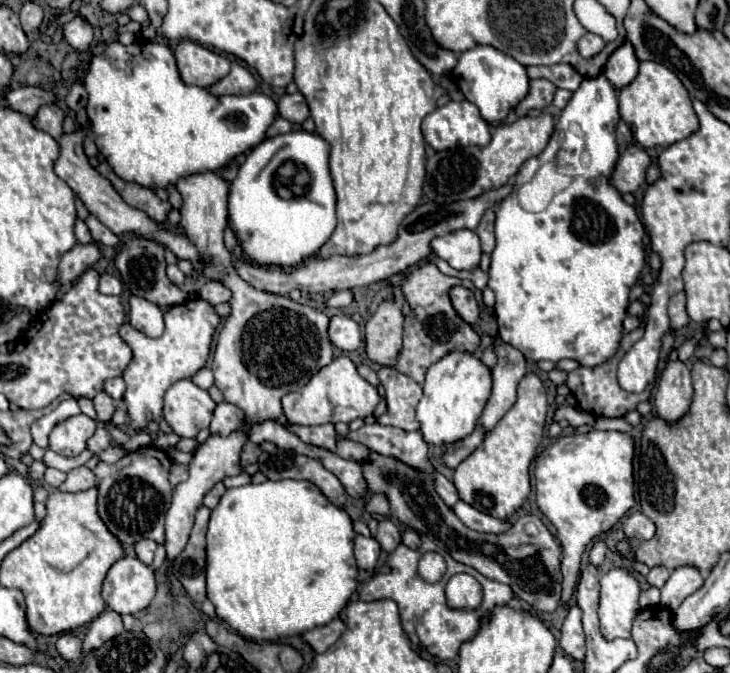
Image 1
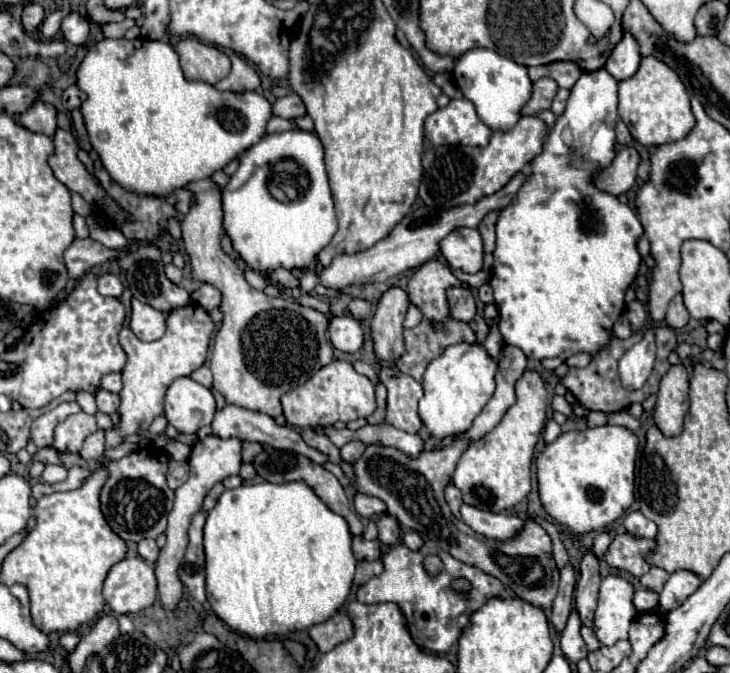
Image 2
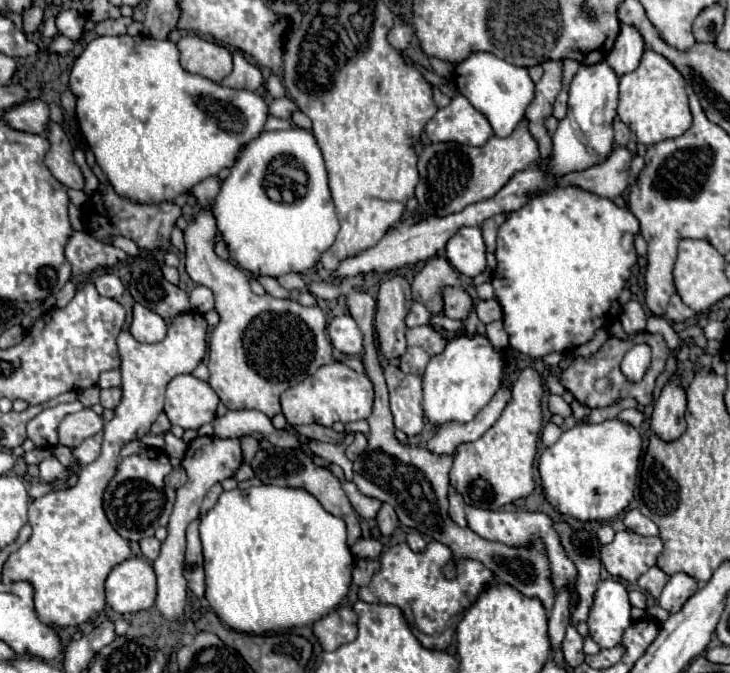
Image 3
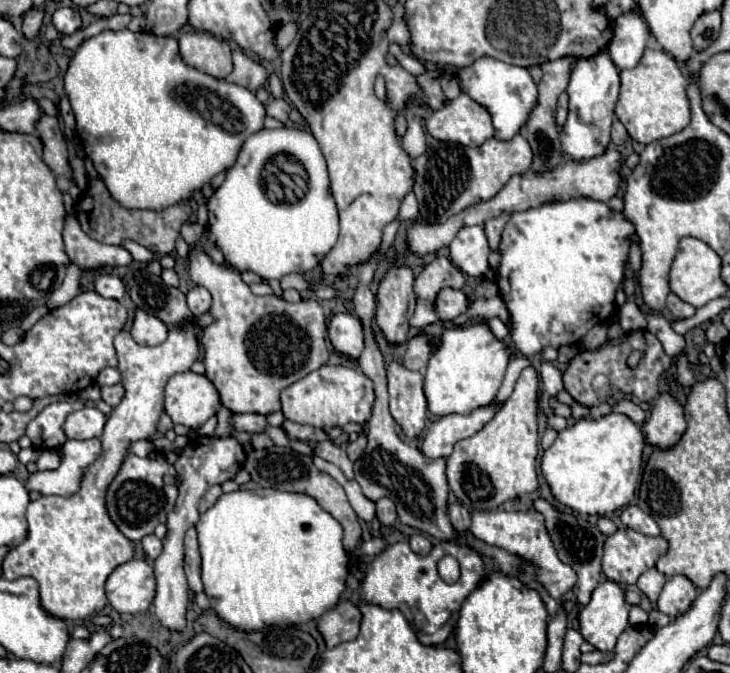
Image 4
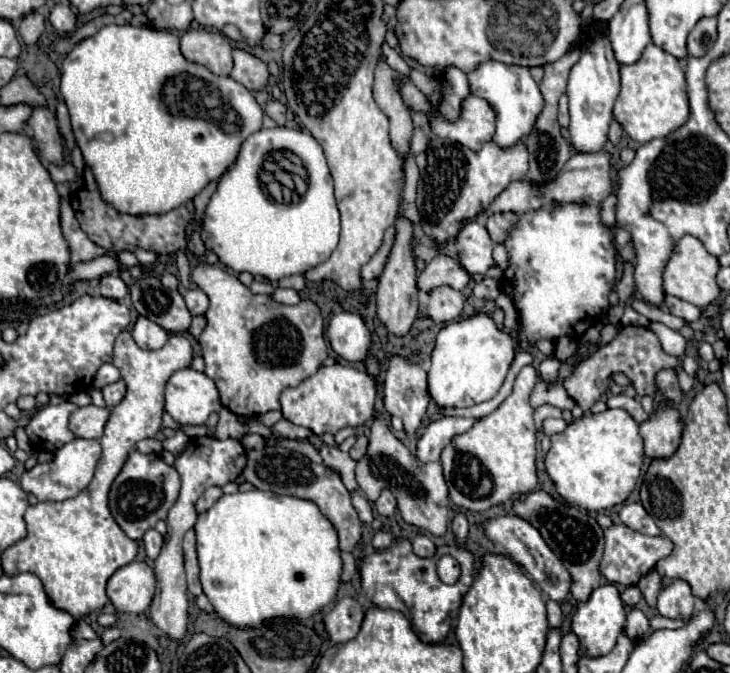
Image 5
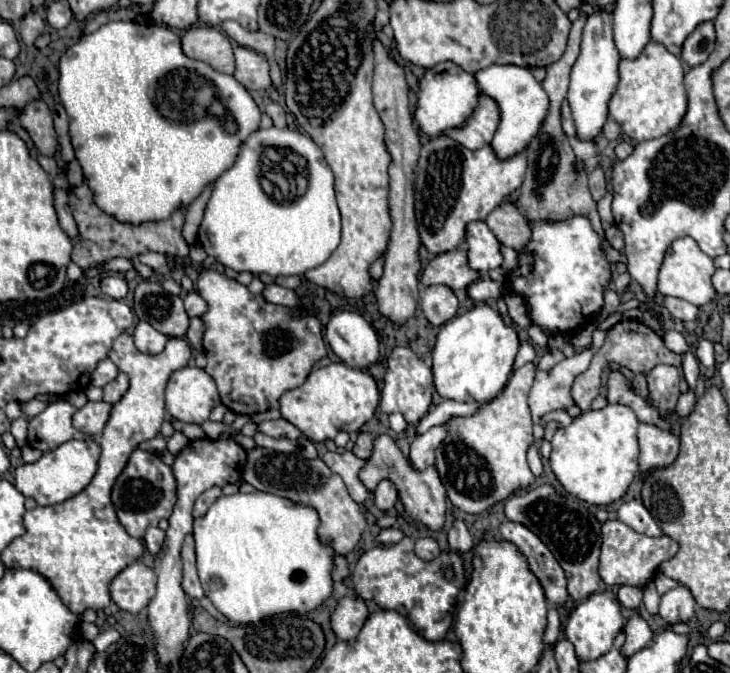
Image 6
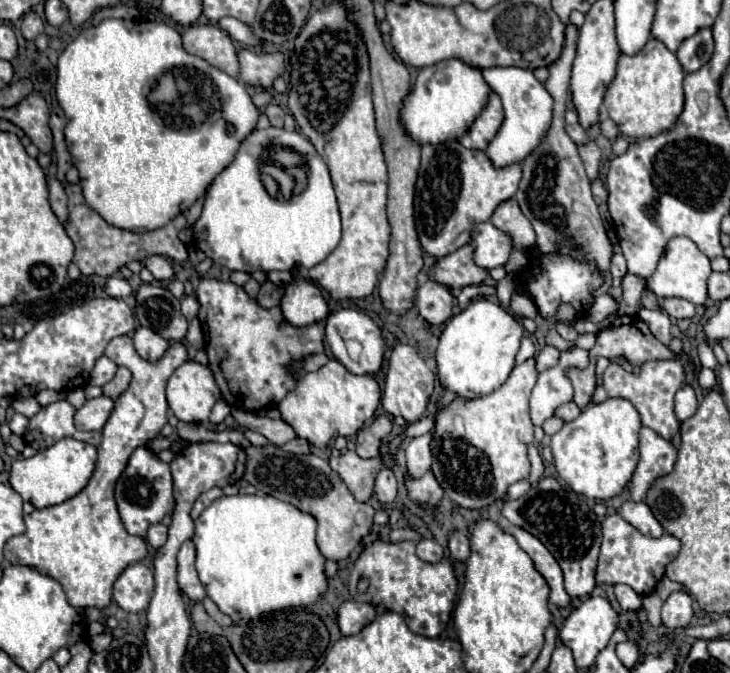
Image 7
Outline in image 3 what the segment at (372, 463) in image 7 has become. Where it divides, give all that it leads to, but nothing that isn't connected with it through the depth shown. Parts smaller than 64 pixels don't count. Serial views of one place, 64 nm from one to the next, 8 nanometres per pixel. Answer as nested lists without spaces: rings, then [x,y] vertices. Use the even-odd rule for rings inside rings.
[[[310,440],[308,442],[310,444],[310,448],[312,448],[312,452],[316,454],[316,456],[320,456],[320,458],[324,458],[324,460],[328,460],[328,462],[332,462],[332,464],[338,464],[342,470],[344,470],[344,476],[346,476],[346,480],[352,480],[352,462],[346,458],[346,454],[344,454],[344,444],[328,444],[328,442],[318,442],[318,440]]]

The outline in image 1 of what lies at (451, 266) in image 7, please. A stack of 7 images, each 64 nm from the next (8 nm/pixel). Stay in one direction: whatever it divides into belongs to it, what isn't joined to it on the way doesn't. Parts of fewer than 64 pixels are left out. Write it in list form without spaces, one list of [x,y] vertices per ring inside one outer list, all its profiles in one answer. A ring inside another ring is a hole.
[[[434,262],[420,264],[416,270],[410,272],[406,282],[402,284],[404,298],[410,304],[414,316],[406,318],[404,322],[404,348],[398,356],[396,368],[404,372],[406,376],[410,376],[412,380],[416,380],[418,384],[424,382],[426,370],[434,362],[444,358],[450,350],[466,350],[466,352],[478,350],[478,344],[480,344],[478,334],[472,330],[468,322],[464,322],[456,314],[456,310],[450,304],[448,290],[456,284],[460,284],[460,280],[442,274]]]

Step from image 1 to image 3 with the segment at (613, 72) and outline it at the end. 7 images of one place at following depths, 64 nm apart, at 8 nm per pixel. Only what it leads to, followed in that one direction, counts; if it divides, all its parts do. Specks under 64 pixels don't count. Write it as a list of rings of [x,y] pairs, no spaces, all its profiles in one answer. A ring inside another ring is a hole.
[[[620,24],[620,34],[612,46],[612,52],[608,52],[606,62],[614,68],[618,76],[622,76],[638,68],[642,52],[644,38],[640,36],[640,30],[632,28],[632,24]]]

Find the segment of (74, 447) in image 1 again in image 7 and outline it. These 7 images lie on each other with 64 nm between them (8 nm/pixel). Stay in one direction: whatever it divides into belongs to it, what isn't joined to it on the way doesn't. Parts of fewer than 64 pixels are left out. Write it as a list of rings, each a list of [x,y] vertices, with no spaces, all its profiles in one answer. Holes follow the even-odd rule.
[[[108,396],[86,400],[86,404],[76,410],[74,424],[78,430],[102,430],[112,408],[114,408],[114,400]]]

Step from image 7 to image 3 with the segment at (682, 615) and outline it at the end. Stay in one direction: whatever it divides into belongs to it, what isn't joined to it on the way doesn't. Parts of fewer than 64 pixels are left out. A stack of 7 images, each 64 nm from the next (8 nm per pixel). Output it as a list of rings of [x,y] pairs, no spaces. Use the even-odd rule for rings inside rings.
[[[678,572],[674,576],[670,576],[668,584],[662,590],[662,596],[658,598],[660,608],[668,610],[668,612],[680,612],[680,608],[688,602],[688,598],[698,590],[698,582],[694,578],[690,578],[684,572]]]

